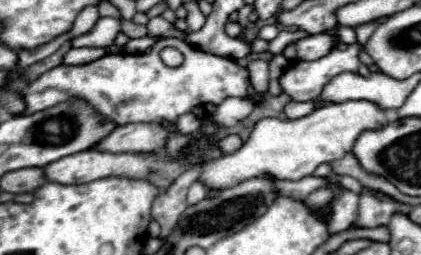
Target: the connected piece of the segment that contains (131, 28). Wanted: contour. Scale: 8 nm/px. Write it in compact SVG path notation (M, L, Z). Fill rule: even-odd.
M122 19L122 33L126 33L130 39L140 38L147 35L145 25L137 25L132 21L124 21Z

